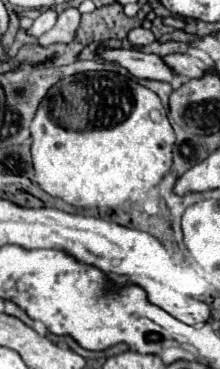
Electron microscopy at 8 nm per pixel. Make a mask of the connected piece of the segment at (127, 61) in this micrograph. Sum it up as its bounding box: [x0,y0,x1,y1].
[96,44,172,82]

